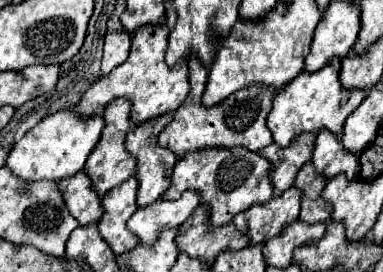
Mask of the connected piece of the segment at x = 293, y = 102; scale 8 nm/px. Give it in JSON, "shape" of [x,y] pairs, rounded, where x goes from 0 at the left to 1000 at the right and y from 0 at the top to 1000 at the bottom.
{"shape":[[[869,221],[869,235],[854,235],[838,265],[786,265],[775,301],[755,301],[734,338],[723,338],[713,360],[713,397],[697,426],[697,463],[713,485],[713,522],[723,537],[749,544],[791,485],[859,478],[875,500],[896,485],[901,441],[932,404],[958,346],[948,331],[901,331],[885,309],[885,250],[890,221]]]}

